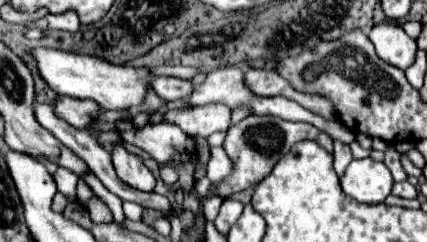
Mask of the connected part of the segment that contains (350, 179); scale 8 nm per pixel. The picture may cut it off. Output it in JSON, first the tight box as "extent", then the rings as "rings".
{"extent":[340,158,394,204],"rings":[[[362,158],[348,164],[340,184],[346,196],[364,204],[380,204],[390,194],[394,180],[384,162]]]}

